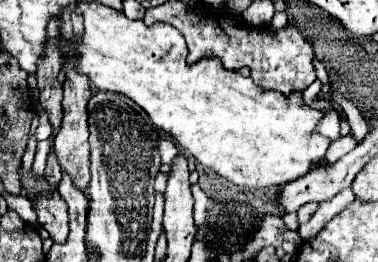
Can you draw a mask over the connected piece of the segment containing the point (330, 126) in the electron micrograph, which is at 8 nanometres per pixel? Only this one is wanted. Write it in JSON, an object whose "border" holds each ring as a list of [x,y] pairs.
{"border":[[[332,108],[324,110],[322,120],[318,122],[318,128],[314,128],[314,132],[326,136],[328,140],[338,140],[340,138],[340,122],[338,122],[338,114]]]}

